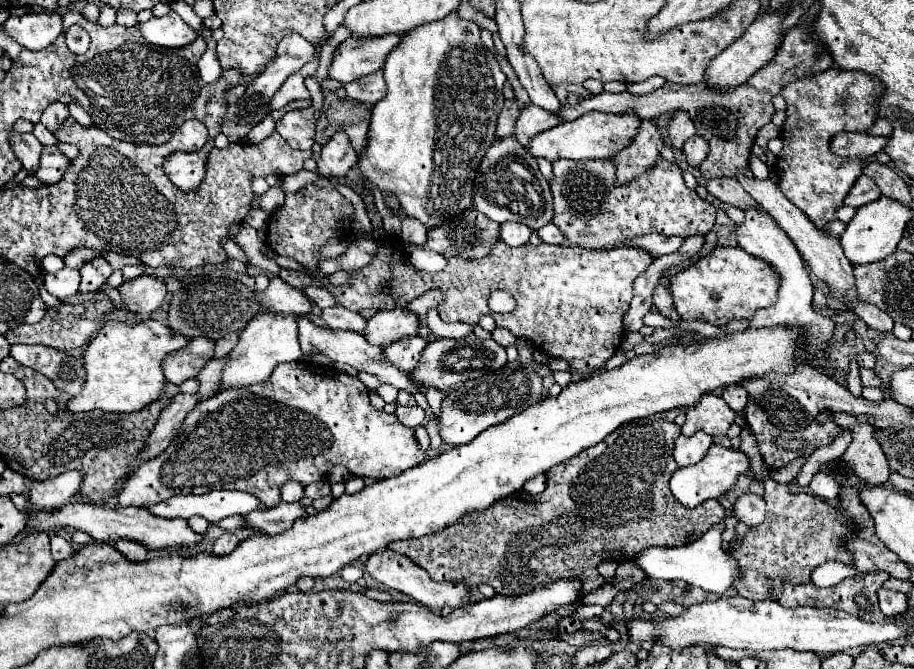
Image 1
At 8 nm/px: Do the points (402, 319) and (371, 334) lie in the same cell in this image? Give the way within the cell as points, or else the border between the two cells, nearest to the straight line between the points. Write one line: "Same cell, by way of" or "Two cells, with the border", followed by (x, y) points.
Same cell, by way of (386, 327)

